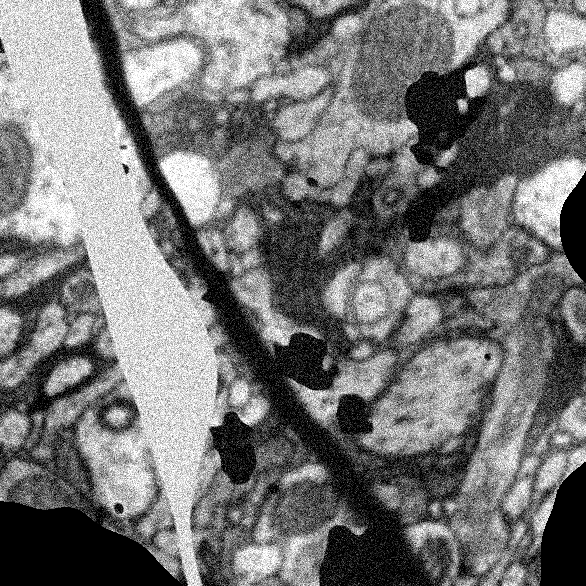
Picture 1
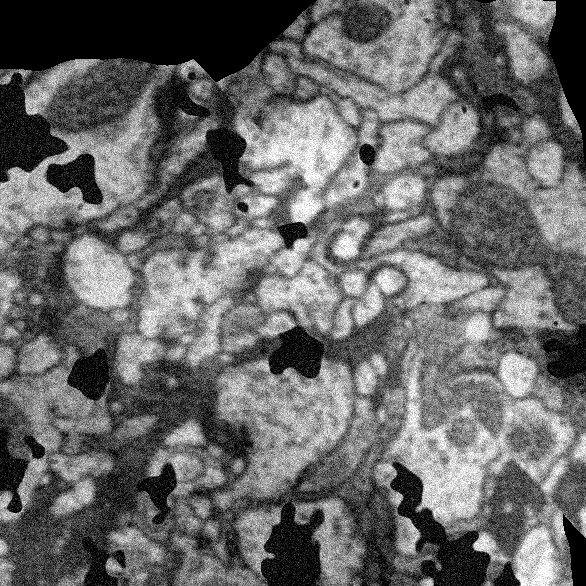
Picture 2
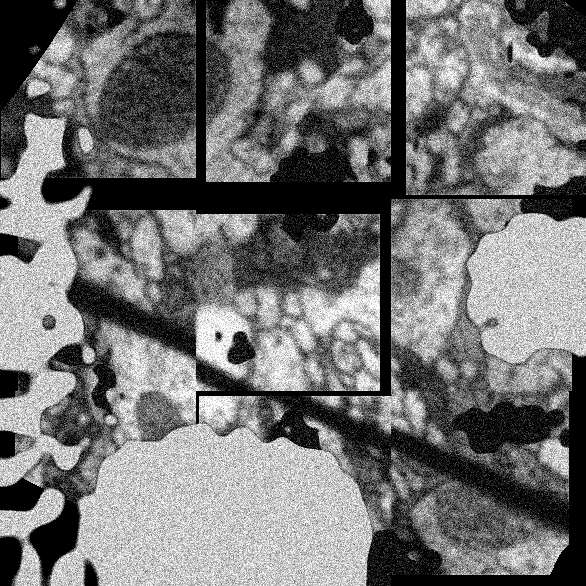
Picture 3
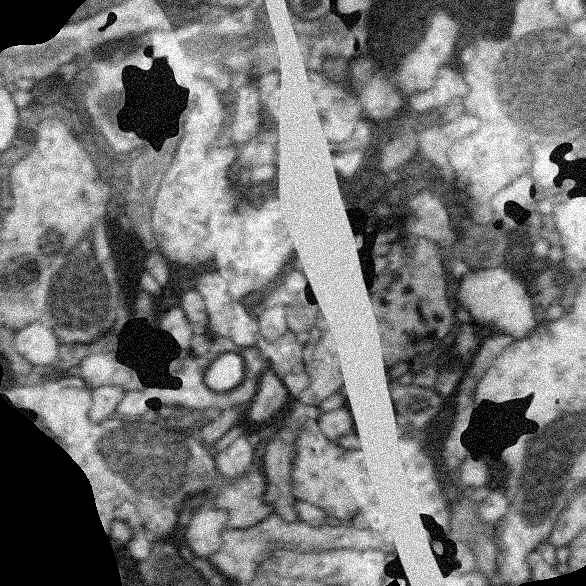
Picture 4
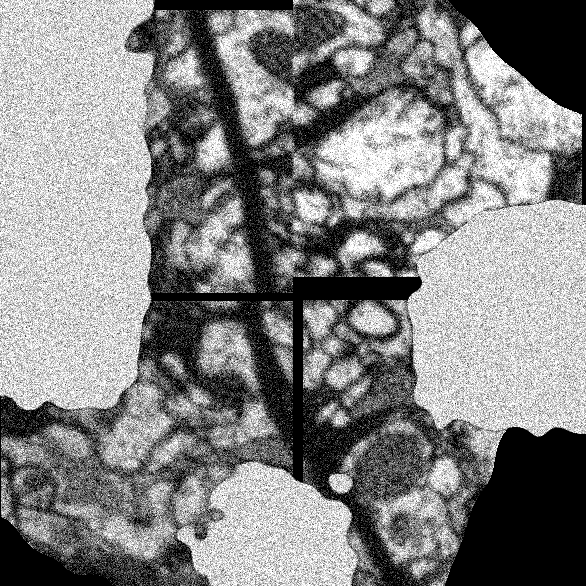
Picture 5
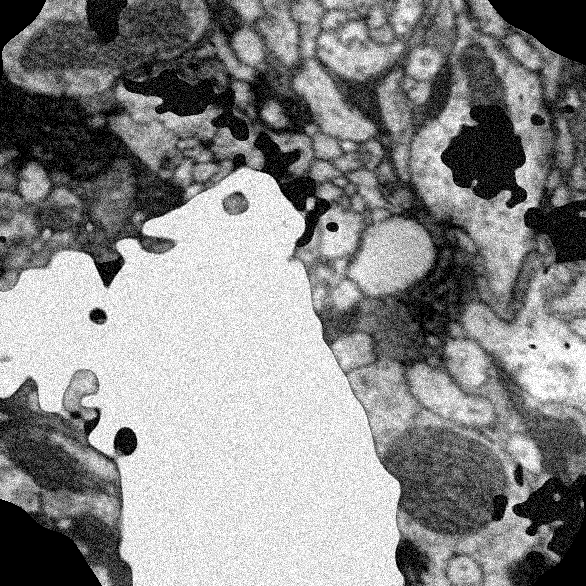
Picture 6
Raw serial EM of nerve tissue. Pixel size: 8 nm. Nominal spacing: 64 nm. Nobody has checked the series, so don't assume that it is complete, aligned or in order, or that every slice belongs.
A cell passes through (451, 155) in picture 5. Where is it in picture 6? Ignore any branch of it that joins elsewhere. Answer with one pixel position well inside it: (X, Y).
(334, 19)

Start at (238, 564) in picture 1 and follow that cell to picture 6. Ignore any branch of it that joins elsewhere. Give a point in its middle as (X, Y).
(33, 186)

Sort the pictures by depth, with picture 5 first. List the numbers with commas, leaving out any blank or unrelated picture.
5, 4, 2, 1, 3, 6

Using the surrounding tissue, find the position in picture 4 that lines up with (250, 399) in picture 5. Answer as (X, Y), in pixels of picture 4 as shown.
(229, 206)

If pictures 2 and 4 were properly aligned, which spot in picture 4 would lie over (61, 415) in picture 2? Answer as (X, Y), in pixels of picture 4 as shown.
(476, 136)

